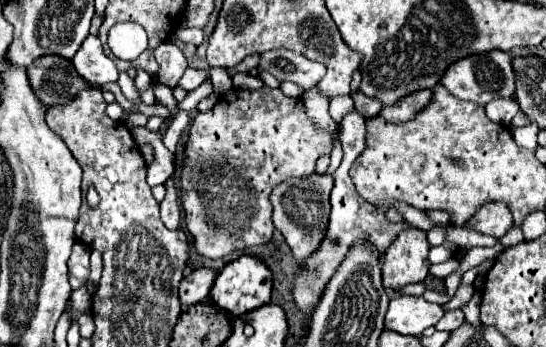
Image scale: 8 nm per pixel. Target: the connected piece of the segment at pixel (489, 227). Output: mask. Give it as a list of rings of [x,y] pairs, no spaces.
[[[492,202],[490,206],[486,204],[474,214],[474,218],[470,218],[468,226],[470,230],[478,230],[480,234],[488,234],[500,240],[512,228],[510,210],[500,202]]]

